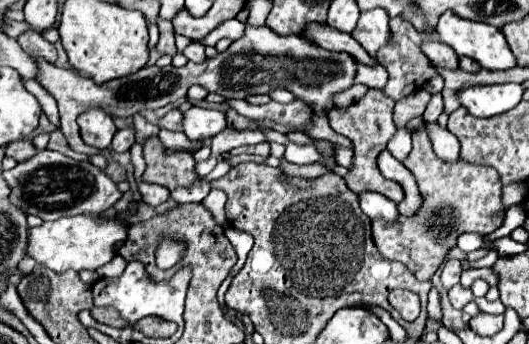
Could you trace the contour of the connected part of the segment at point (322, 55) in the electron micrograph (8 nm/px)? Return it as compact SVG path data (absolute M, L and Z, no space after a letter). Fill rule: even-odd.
M245 23L247 33L233 41L227 51L219 53L213 59L207 59L205 63L193 63L189 61L185 67L143 67L137 73L131 73L127 77L119 77L107 83L97 85L93 79L79 75L71 69L59 69L53 63L45 63L43 59L37 59L43 65L43 77L39 77L39 83L57 99L59 103L59 115L61 125L59 129L67 137L67 143L77 153L99 153L93 151L89 145L85 145L79 139L77 129L77 117L89 109L103 109L109 115L119 117L131 117L143 109L157 109L165 107L167 103L179 101L185 97L187 89L193 83L203 85L209 93L219 93L229 99L245 99L247 95L255 93L271 93L275 89L287 89L297 99L303 99L315 115L327 117L329 111L335 107L335 95L349 89L355 81L357 73L357 61L349 53L335 53L321 49L319 45L313 45L307 41L307 37L301 35L277 35L267 25L253 27Z

